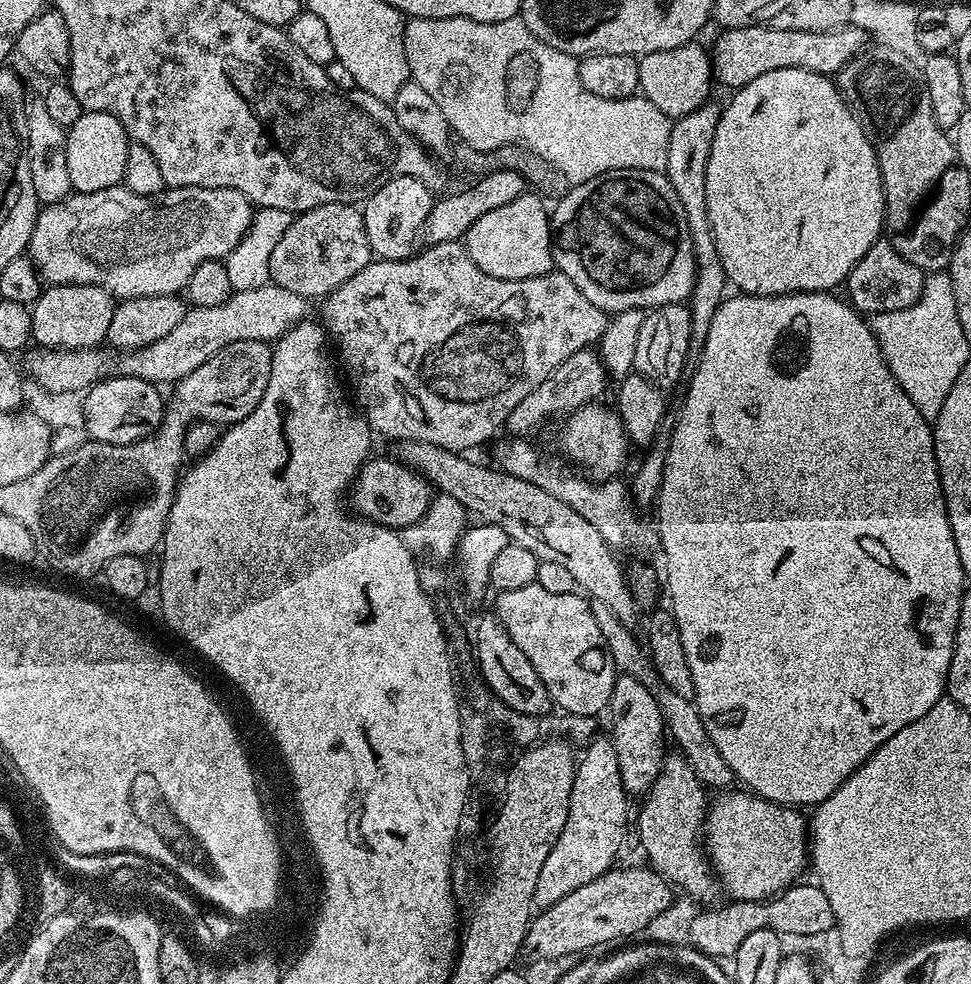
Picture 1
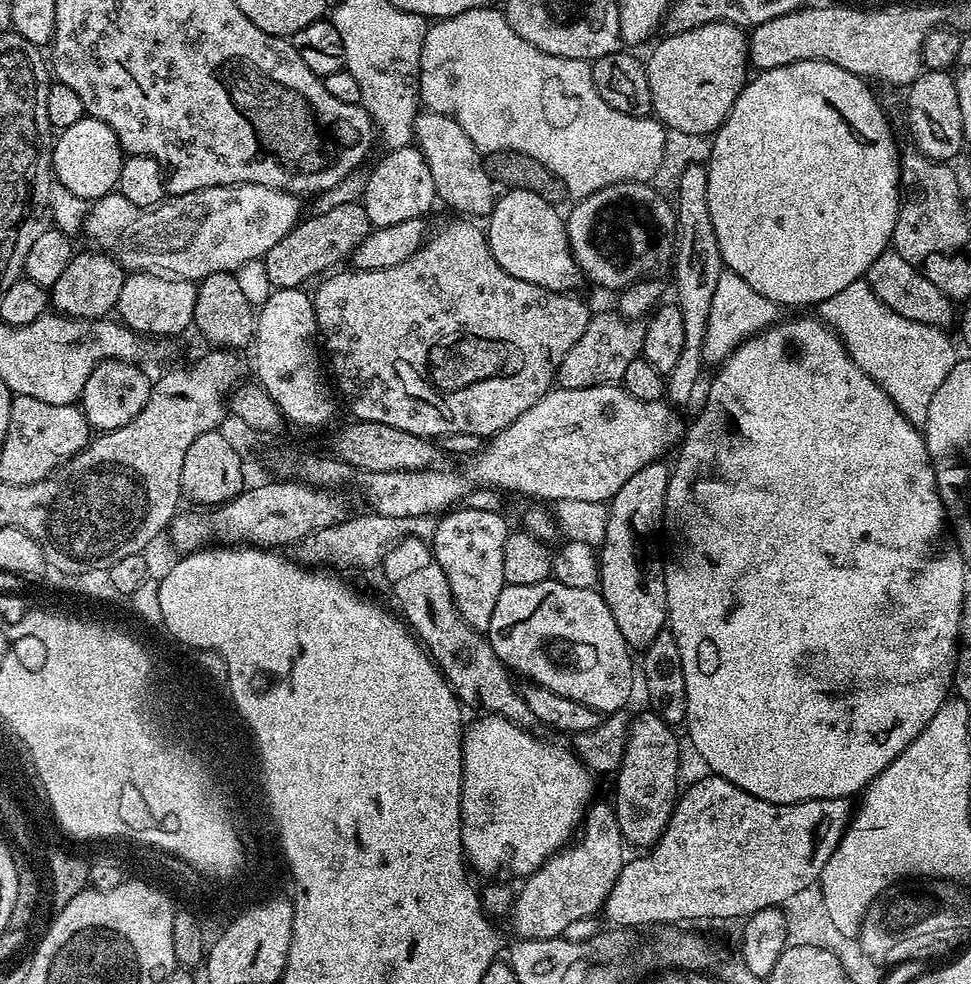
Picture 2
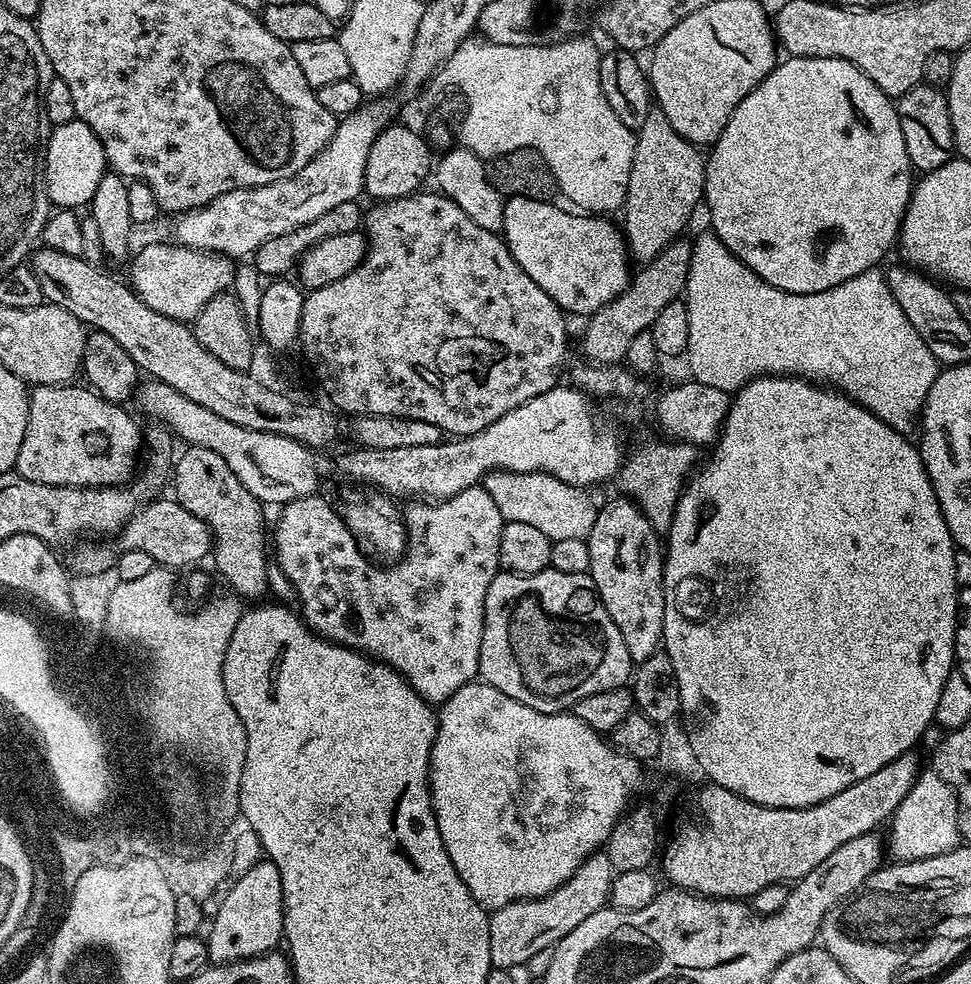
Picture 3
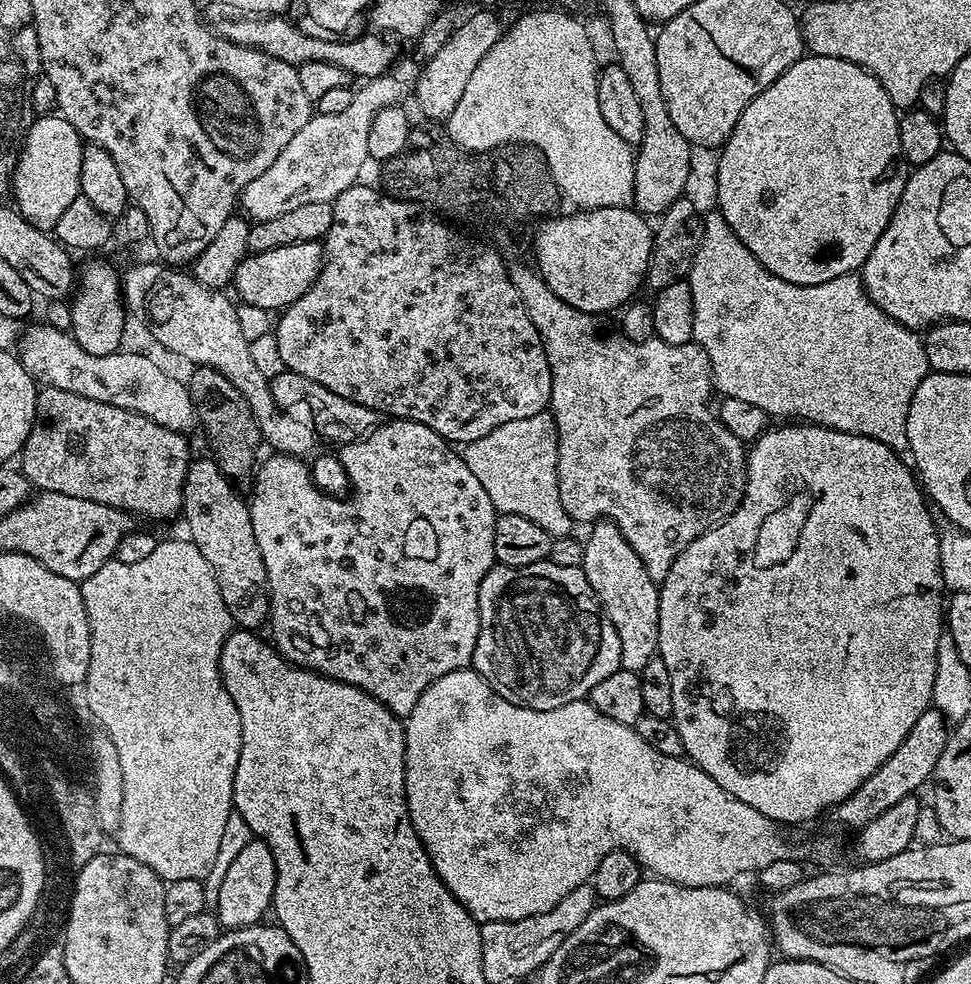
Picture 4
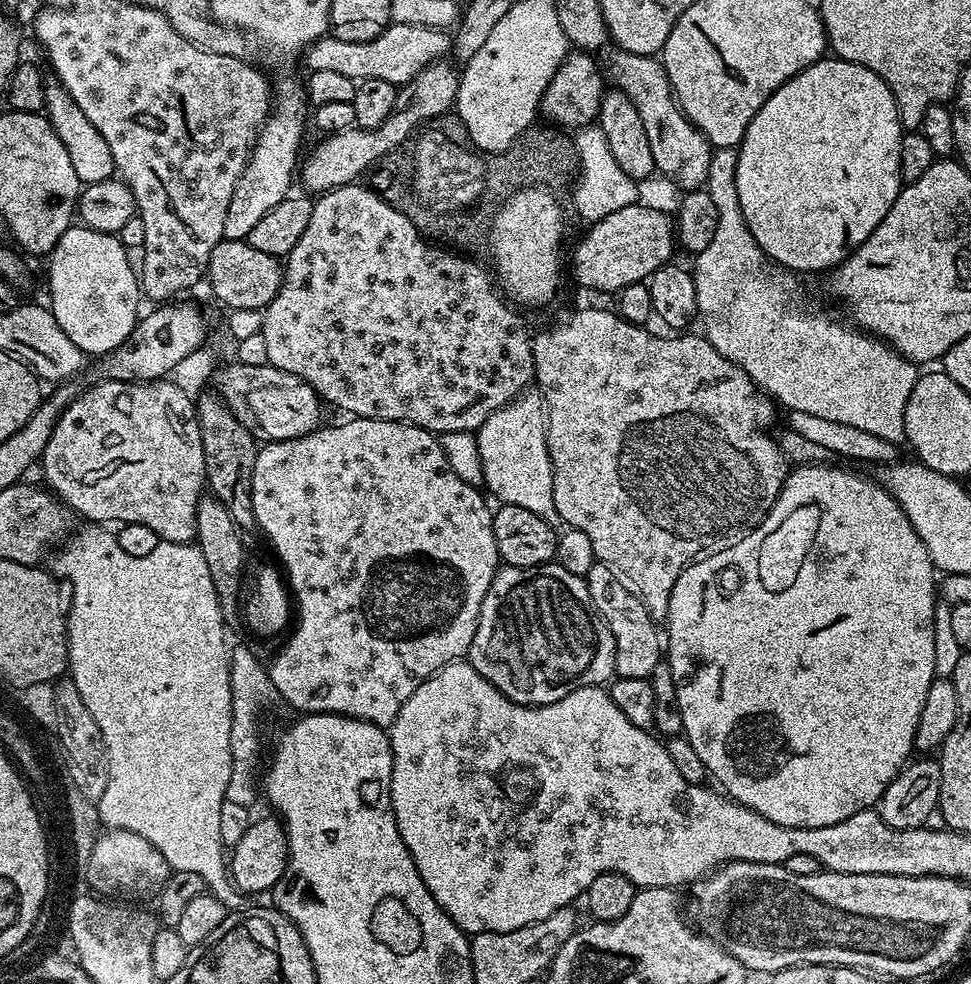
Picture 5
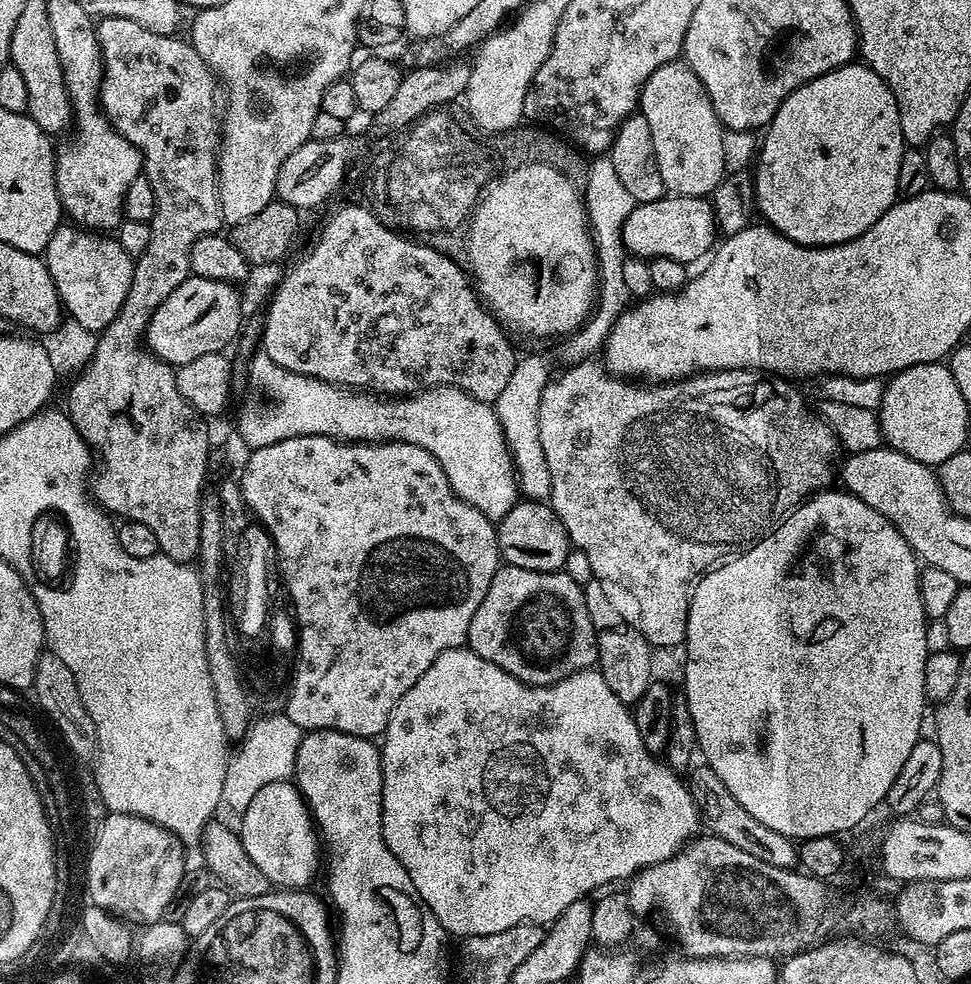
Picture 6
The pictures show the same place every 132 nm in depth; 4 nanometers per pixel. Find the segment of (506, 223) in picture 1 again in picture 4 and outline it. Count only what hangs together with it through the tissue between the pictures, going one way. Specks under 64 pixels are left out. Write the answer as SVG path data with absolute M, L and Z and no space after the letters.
M625 206L622 208L590 208L587 210L573 211L573 216L560 216L561 214L553 215L551 218L545 219L544 224L536 232L536 260L534 259L535 267L538 269L538 275L546 282L546 286L550 286L550 290L558 298L562 298L562 302L566 302L570 306L574 306L583 312L593 314L605 314L611 308L619 309L621 306L629 303L637 295L636 287L642 284L645 279L648 263L650 262L650 254L652 253L652 237L654 235L653 225L647 224L645 217L637 212L635 207Z

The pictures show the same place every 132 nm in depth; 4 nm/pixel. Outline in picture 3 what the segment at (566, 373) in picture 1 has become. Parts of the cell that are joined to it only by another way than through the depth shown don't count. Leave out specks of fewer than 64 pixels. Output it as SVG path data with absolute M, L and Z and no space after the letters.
M687 239L675 240L658 258L654 258L648 264L639 269L640 273L633 275L628 285L610 302L603 304L597 312L587 317L584 328L584 352L589 361L593 364L614 364L619 365L624 360L626 349L630 347L630 341L643 332L651 329L654 318L662 314L662 309L670 306L670 302L681 299L685 295L688 286L688 275L690 274L690 258L692 257L692 245Z

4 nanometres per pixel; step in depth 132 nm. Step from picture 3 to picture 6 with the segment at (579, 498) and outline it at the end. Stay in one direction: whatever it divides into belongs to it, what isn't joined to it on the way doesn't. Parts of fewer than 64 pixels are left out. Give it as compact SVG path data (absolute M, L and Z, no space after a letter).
M528 354L517 359L514 374L506 381L502 394L494 402L496 417L502 426L508 453L512 456L512 466L516 470L519 491L529 500L547 501L552 494L550 470L546 466L546 454L542 454L542 442L538 438L538 406L542 402L542 390L550 379L548 364L540 354Z

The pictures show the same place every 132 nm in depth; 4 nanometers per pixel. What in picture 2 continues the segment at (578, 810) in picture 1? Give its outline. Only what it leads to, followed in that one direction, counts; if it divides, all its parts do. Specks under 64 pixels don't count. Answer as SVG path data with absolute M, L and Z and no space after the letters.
M593 803L588 809L588 815L584 817L584 823L579 829L578 835L567 846L555 852L542 867L533 872L523 881L524 884L515 893L511 909L512 928L519 939L526 938L554 938L563 936L569 930L571 924L584 920L601 911L610 890L614 890L614 882L618 882L618 874L626 863L626 845L622 830L618 830L618 818L615 807L611 803Z

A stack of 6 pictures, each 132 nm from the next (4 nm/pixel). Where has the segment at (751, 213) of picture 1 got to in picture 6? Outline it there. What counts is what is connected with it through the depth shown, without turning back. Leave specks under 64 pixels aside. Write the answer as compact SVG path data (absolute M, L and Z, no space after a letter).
M863 62L843 64L841 68L830 70L818 78L805 80L801 88L792 91L784 99L782 106L778 106L778 110L772 115L772 120L768 123L768 127L763 129L762 136L764 136L764 141L760 144L760 157L756 160L756 168L754 167L755 207L758 209L759 215L761 212L765 216L761 217L771 227L802 246L825 248L831 244L850 242L861 236L866 230L870 230L870 226L874 226L874 222L878 222L878 218L882 218L882 214L886 214L886 210L890 210L890 206L896 203L898 199L896 190L898 186L898 162L902 162L902 154L906 147L902 126L900 125L898 106L894 94L888 89L883 78L874 74L874 70Z

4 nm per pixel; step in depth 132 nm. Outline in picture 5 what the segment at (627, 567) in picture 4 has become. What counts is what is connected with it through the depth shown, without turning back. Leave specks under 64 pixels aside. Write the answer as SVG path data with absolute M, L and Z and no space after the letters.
M593 564L586 579L590 598L614 638L616 676L649 679L654 666L658 666L662 658L662 636L656 633L657 621L652 619L643 602L630 594L630 590L626 590L626 586L622 586L622 582L618 582L618 578L614 578L614 574L604 564Z

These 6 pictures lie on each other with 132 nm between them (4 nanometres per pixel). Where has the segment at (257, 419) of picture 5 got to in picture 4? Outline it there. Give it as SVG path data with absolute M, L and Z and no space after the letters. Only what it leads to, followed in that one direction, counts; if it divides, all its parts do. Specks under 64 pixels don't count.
M280 370L276 377L271 377L270 383L277 408L297 422L311 424L321 441L329 440L335 446L343 446L361 440L378 423L378 414L374 410L338 398L334 390L326 390L326 386L318 386L318 382L310 382L310 378L302 378L297 372Z

